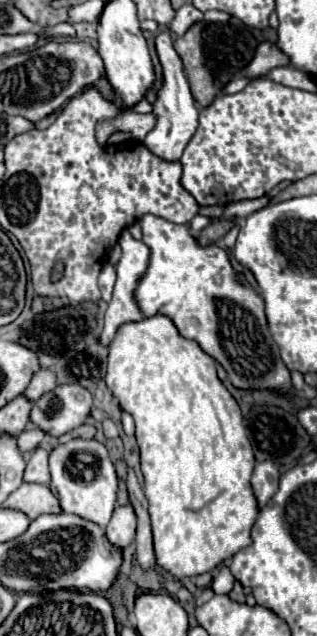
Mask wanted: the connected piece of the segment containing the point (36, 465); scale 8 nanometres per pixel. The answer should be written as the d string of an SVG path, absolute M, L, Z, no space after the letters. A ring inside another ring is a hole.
M35 449L31 459L27 461L27 469L25 469L25 481L29 483L43 483L43 485L49 485L49 467L47 467L47 459L49 459L49 453L45 449Z

